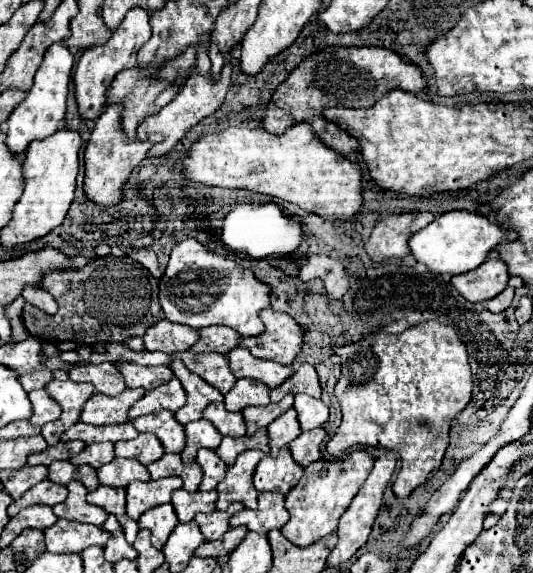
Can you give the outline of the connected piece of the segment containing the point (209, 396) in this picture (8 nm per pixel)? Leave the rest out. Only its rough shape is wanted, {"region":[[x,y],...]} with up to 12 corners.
{"region":[[182,361],[170,369],[180,379],[188,401],[174,417],[186,425],[202,417],[206,405],[224,401]]}

